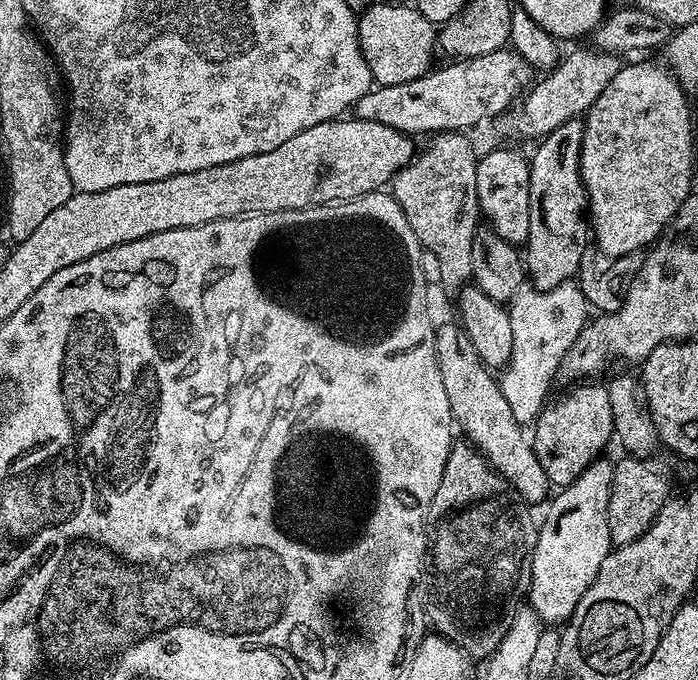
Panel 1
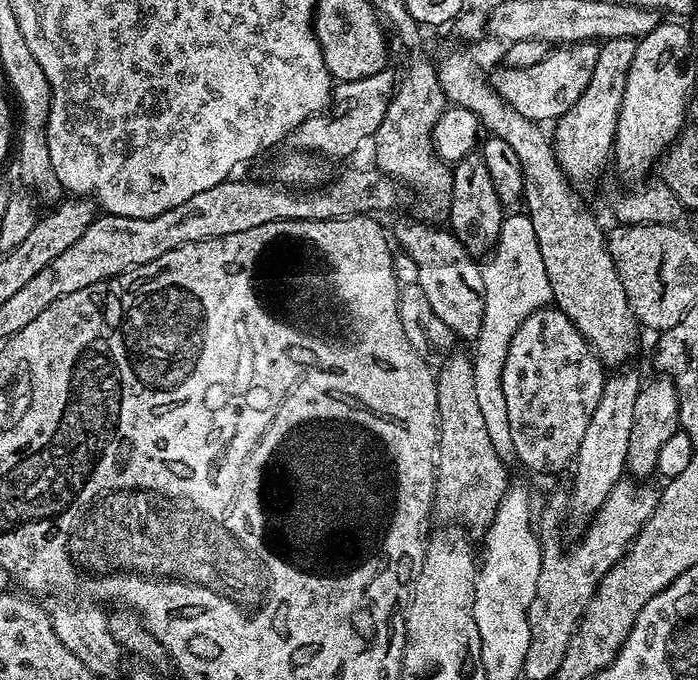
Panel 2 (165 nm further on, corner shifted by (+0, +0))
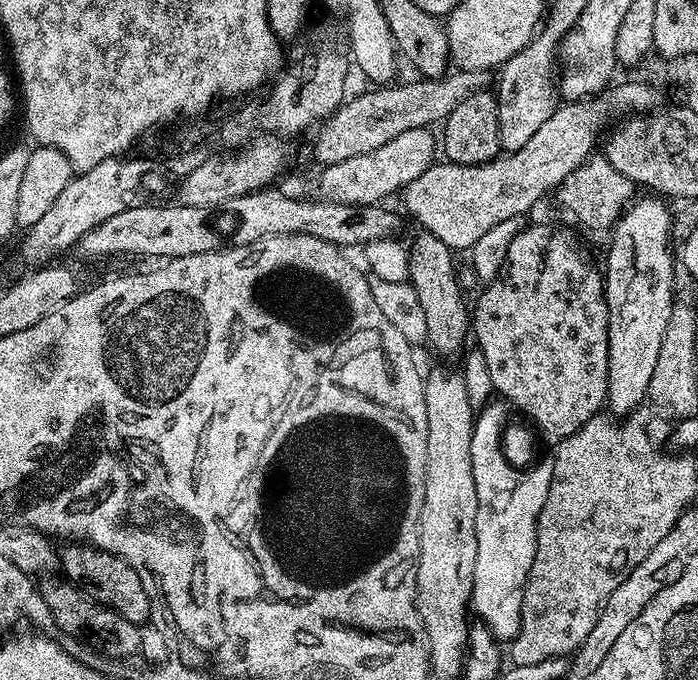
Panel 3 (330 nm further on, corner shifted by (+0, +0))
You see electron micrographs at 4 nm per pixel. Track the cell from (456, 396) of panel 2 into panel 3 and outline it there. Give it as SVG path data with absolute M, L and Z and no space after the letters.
M420 230L413 238L408 250L408 283L412 284L422 306L428 331L427 343L440 356L459 357L465 351L464 339L470 336L470 308L464 305L464 296L460 293L460 284L456 281L456 264L452 261L453 249L446 246L434 234Z

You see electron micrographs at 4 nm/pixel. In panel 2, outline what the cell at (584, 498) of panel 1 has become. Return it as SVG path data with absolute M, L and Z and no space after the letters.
M616 370L616 372L607 377L604 381L604 389L602 390L602 398L600 404L594 406L594 414L590 426L586 426L586 438L582 438L582 446L578 450L574 461L574 469L576 468L576 493L573 494L572 500L570 496L570 504L583 510L586 516L591 515L600 508L602 502L608 497L608 492L625 475L626 465L624 462L624 451L626 446L630 446L630 426L632 425L632 411L634 410L634 398L638 398L638 390L642 383L642 376L636 372L620 372L624 370Z

